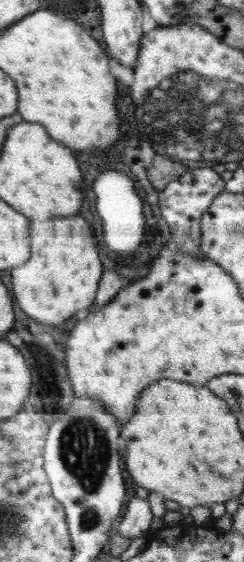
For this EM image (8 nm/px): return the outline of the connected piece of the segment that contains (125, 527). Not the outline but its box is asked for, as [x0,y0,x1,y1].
[118,496,153,540]

